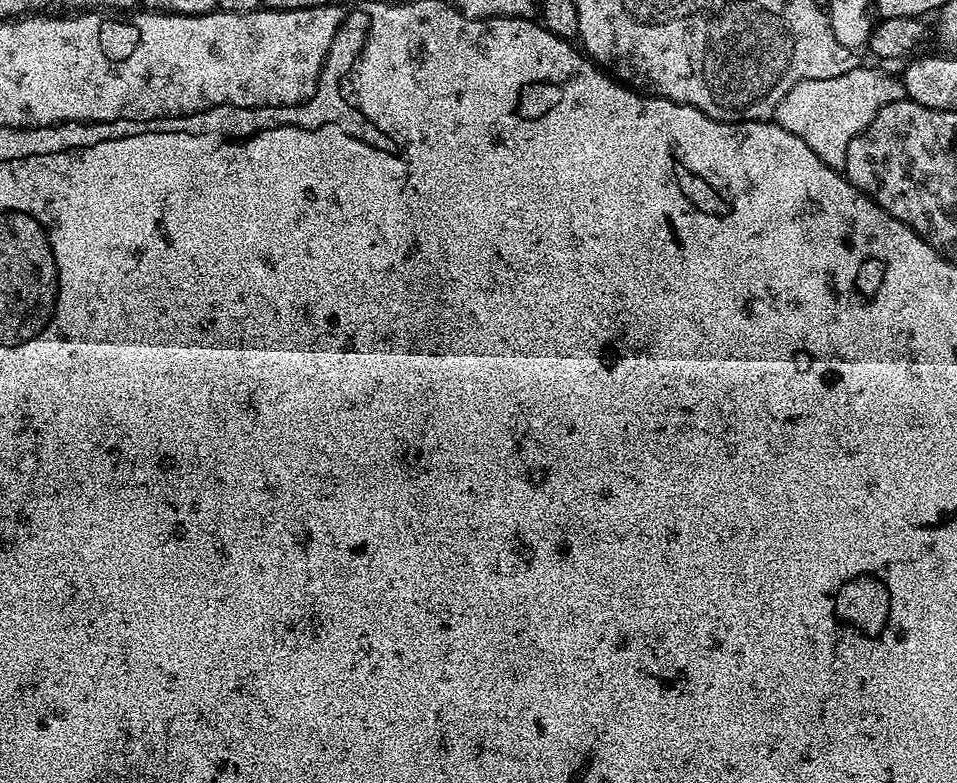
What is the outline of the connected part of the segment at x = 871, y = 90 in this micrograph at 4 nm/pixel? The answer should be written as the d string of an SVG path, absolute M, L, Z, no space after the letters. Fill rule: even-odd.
M861 66L838 78L818 78L817 80L799 80L778 102L774 123L790 134L798 134L826 166L843 169L846 162L846 150L858 134L874 122L878 110L895 100L905 99L904 81L899 75L891 76L880 68Z

